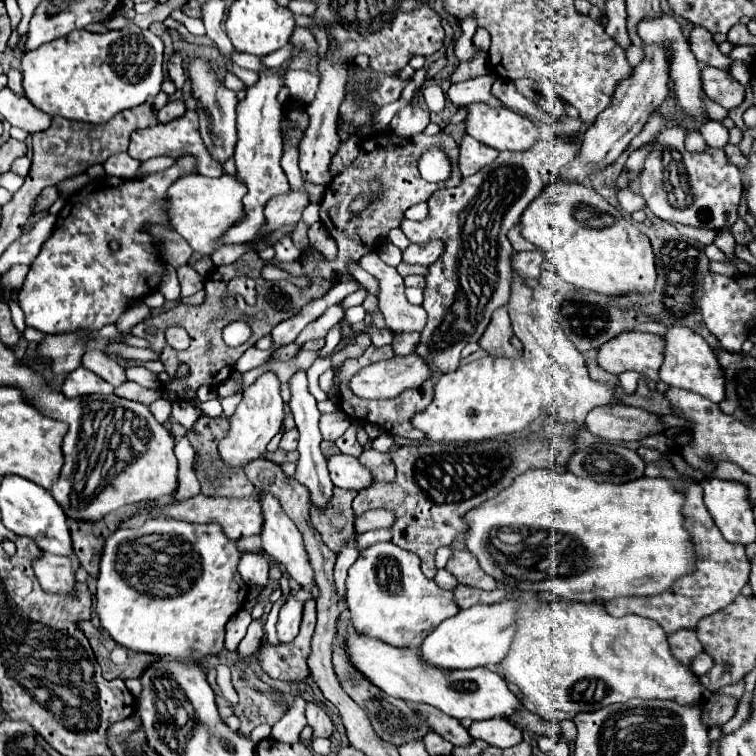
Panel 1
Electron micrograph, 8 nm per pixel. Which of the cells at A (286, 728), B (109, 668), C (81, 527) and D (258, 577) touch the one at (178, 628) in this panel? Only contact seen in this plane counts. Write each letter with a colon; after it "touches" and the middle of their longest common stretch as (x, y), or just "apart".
A: apart
B: touches (126, 646)
C: touches (101, 555)
D: touches (240, 573)

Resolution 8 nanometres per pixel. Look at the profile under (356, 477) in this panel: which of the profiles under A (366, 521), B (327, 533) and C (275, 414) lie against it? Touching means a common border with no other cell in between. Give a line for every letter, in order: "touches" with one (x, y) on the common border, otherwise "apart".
A: apart
B: touches (345, 489)
C: apart

